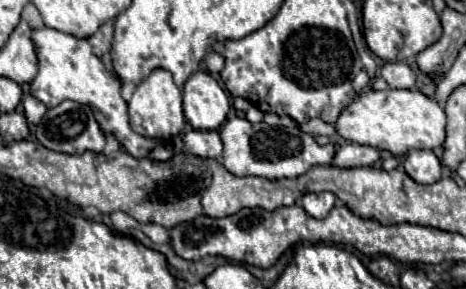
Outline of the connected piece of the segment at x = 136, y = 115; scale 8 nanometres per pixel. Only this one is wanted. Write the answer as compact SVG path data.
M154 69L148 79L144 79L136 91L132 93L132 105L128 101L128 115L132 129L142 137L152 139L170 139L180 135L186 127L186 119L182 113L182 91L174 85L170 71Z

